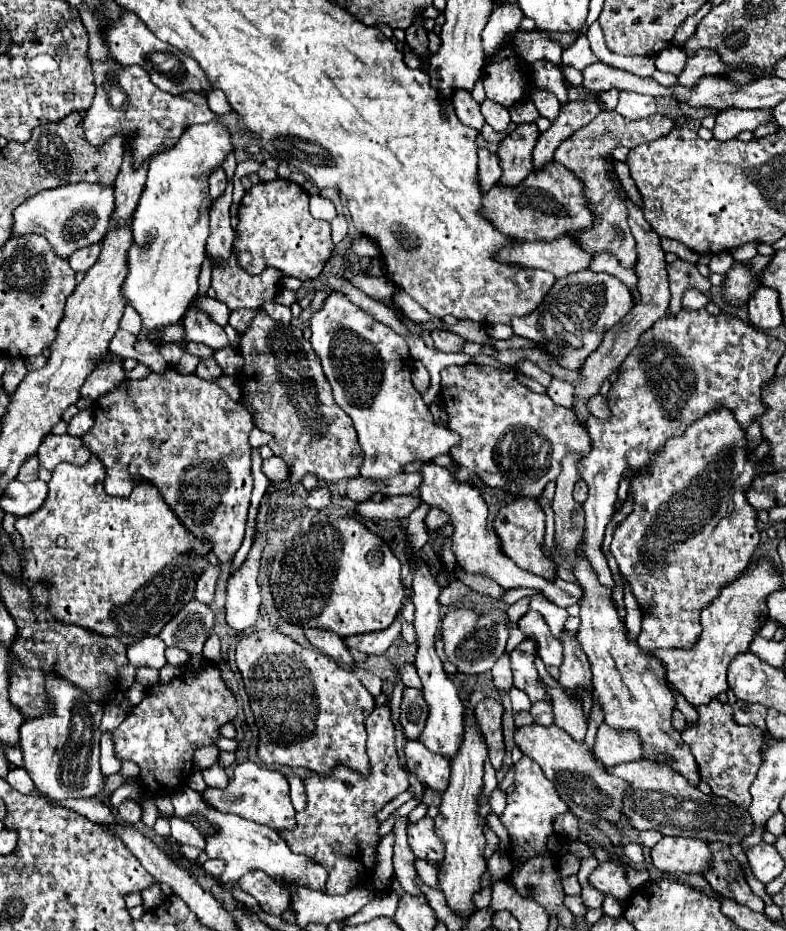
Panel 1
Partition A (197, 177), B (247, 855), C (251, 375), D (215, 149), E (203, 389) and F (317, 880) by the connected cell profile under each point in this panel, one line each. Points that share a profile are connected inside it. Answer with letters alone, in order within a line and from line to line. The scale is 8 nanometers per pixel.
A D
B F
C
E

